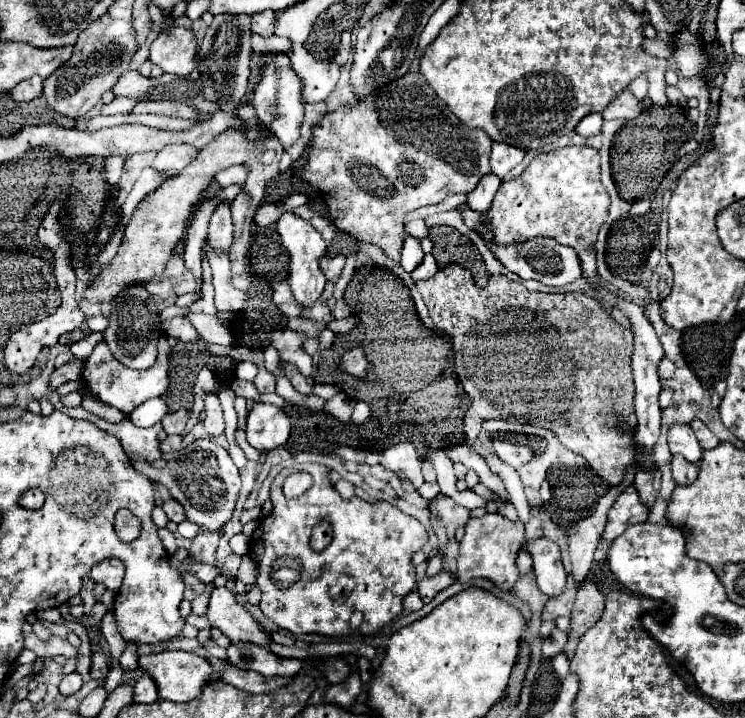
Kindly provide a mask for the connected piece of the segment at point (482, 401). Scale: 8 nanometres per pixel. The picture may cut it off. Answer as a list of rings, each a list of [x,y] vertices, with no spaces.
[[[447,265],[443,269],[439,269],[431,279],[419,281],[417,289],[425,301],[425,305],[429,307],[429,315],[435,321],[435,327],[449,335],[453,341],[453,349],[455,349],[455,371],[457,377],[465,389],[465,393],[471,397],[471,407],[465,413],[465,437],[461,443],[461,447],[473,447],[473,443],[477,441],[479,433],[481,433],[481,425],[489,419],[503,419],[503,421],[511,421],[511,423],[531,423],[537,427],[545,427],[549,431],[553,431],[561,443],[565,447],[569,447],[571,451],[583,455],[587,459],[587,463],[591,465],[591,469],[603,477],[609,487],[619,487],[625,479],[627,467],[633,465],[635,457],[633,457],[633,441],[631,441],[631,433],[621,433],[621,431],[633,431],[637,427],[633,417],[633,375],[631,375],[631,351],[633,351],[633,333],[627,331],[625,327],[621,327],[609,313],[603,311],[601,303],[595,297],[587,297],[583,293],[535,293],[535,291],[527,291],[521,283],[511,281],[505,275],[493,275],[487,283],[487,287],[479,289],[473,283],[473,277],[467,269],[463,269],[461,265]]]

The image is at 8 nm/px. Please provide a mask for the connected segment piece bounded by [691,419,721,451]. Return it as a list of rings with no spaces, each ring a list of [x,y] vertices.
[[[693,419],[691,421],[691,427],[693,427],[693,431],[695,431],[695,435],[697,435],[697,439],[699,439],[699,443],[701,443],[701,447],[707,451],[707,449],[713,449],[713,447],[717,447],[721,441],[717,439],[717,435],[713,435],[711,431],[709,431],[709,427],[701,421],[701,419]]]

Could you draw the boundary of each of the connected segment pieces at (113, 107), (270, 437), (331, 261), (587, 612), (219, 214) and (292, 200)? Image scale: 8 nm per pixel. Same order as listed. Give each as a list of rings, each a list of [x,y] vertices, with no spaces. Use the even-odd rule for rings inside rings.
[[[115,97],[115,99],[111,103],[103,106],[101,114],[106,116],[121,114],[125,111],[132,110],[137,103],[143,100],[146,101],[147,99],[128,100],[127,97]]]
[[[255,403],[247,415],[247,441],[259,451],[269,451],[285,445],[291,433],[289,417],[275,405]]]
[[[335,255],[335,257],[321,257],[319,265],[321,265],[321,269],[323,269],[327,281],[335,283],[337,277],[339,277],[339,273],[341,273],[341,269],[343,269],[343,265],[345,265],[345,257],[343,257],[343,255]]]
[[[583,581],[579,585],[575,605],[573,605],[573,611],[571,611],[571,627],[567,631],[569,641],[565,645],[565,655],[569,659],[573,659],[577,643],[583,637],[583,633],[591,625],[595,625],[597,619],[601,617],[603,603],[605,603],[605,597],[603,597],[603,593],[597,589],[597,585],[593,581]]]
[[[221,203],[215,213],[211,215],[211,223],[209,223],[209,235],[207,235],[209,247],[215,253],[227,251],[233,243],[233,223],[231,223],[231,211],[229,211],[229,203]]]
[[[292,193],[284,202],[284,211],[293,212],[297,207],[307,204],[308,200],[302,193]]]

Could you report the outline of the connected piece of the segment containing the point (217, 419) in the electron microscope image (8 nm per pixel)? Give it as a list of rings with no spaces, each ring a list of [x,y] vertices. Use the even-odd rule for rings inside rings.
[[[207,391],[205,393],[205,417],[203,417],[203,423],[205,423],[207,433],[213,435],[213,437],[221,435],[223,429],[225,429],[223,409],[221,409],[221,403],[219,403],[217,393],[213,393],[213,391]]]

